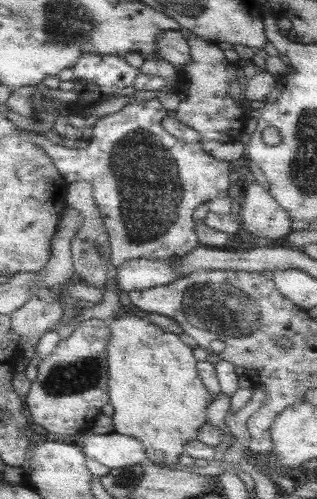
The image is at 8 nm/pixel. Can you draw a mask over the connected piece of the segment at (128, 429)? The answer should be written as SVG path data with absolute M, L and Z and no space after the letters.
M123 309L115 318L108 321L109 339L105 348L108 404L113 407L110 415L114 432L126 435L141 442L144 454L150 464L170 468L178 463L177 457L183 454L184 445L198 439L199 428L206 423L206 407L215 395L197 377L196 363L191 348L185 345L178 335L165 332L134 313Z

